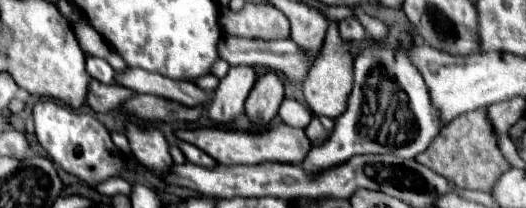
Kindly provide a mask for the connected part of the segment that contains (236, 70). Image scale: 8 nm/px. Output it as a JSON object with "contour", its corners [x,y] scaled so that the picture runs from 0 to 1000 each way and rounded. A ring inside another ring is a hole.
{"contour":[[[443,317],[432,365],[420,375],[409,471],[394,519],[394,558],[409,596],[439,596],[454,548],[462,548],[466,471],[485,404],[485,346],[477,317]]]}

